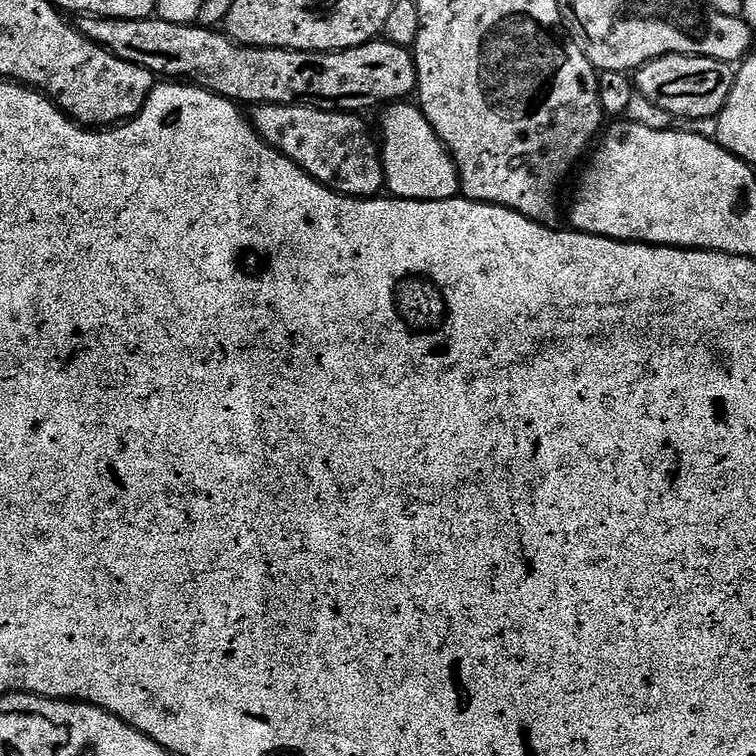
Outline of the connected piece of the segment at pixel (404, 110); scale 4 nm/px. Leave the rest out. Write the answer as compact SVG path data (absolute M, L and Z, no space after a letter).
M392 102L383 109L384 112L384 144L382 140L382 159L384 162L384 183L387 191L397 200L450 200L460 192L460 177L456 174L456 163L452 161L452 153L447 146L440 141L438 134L430 126L428 119L424 117L419 107L412 102Z

